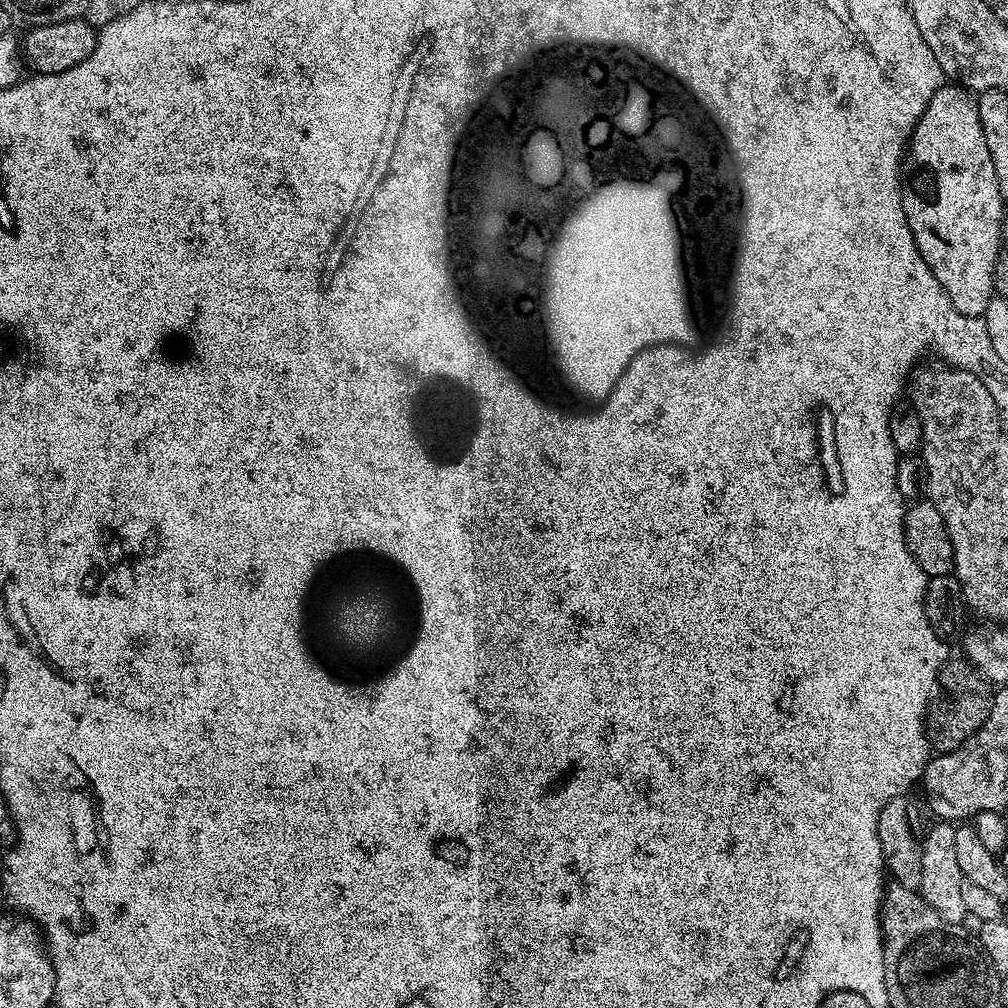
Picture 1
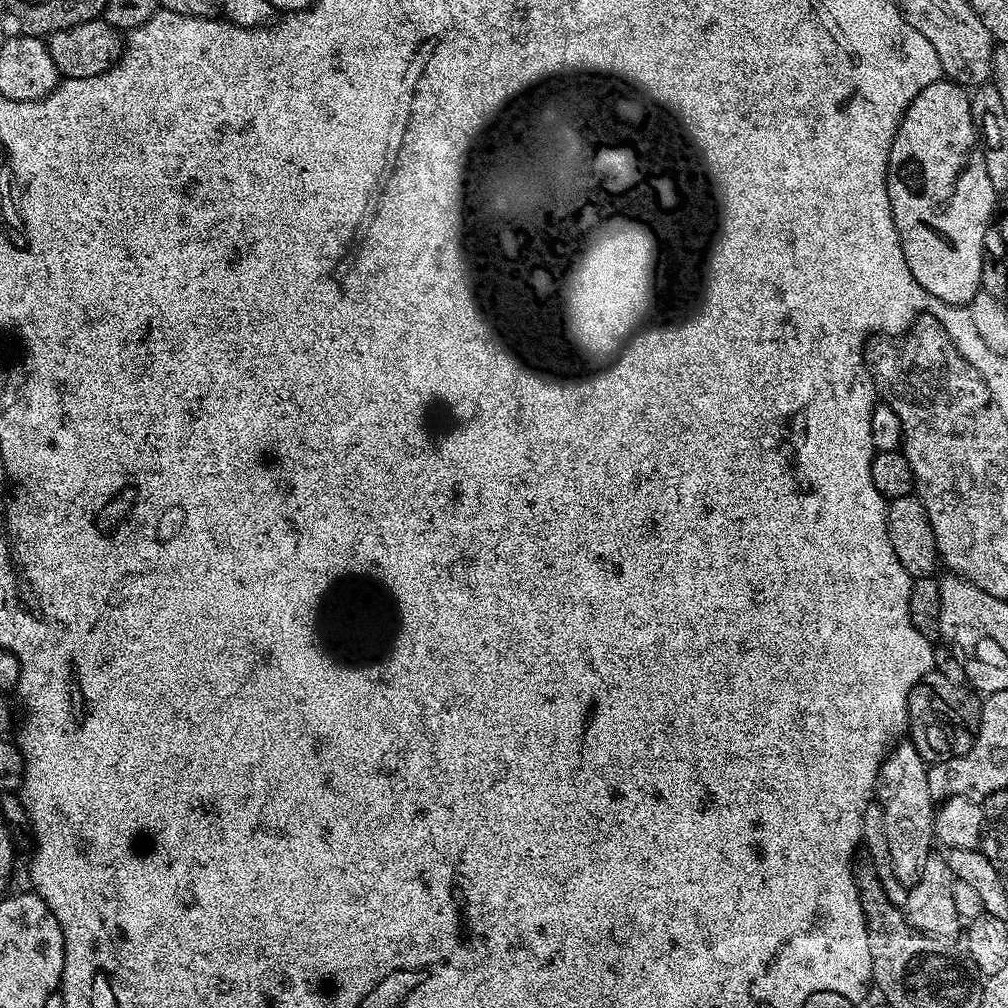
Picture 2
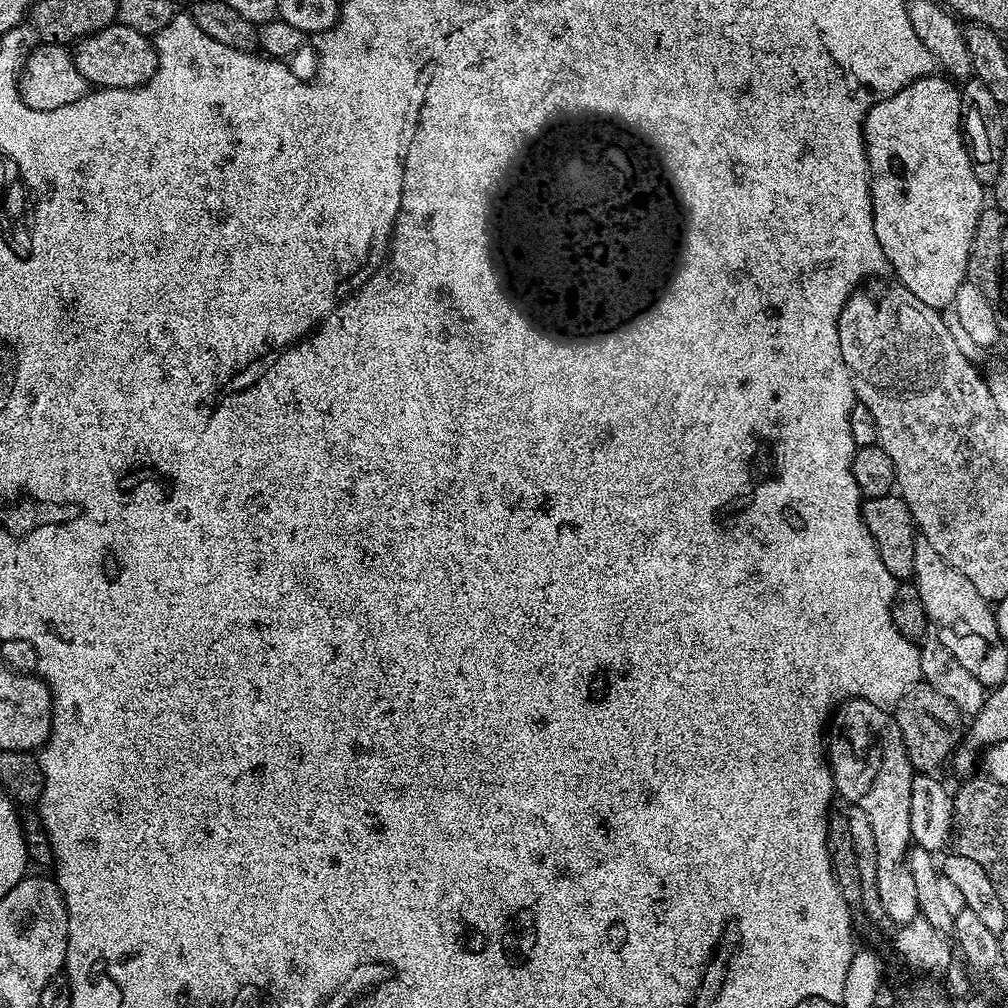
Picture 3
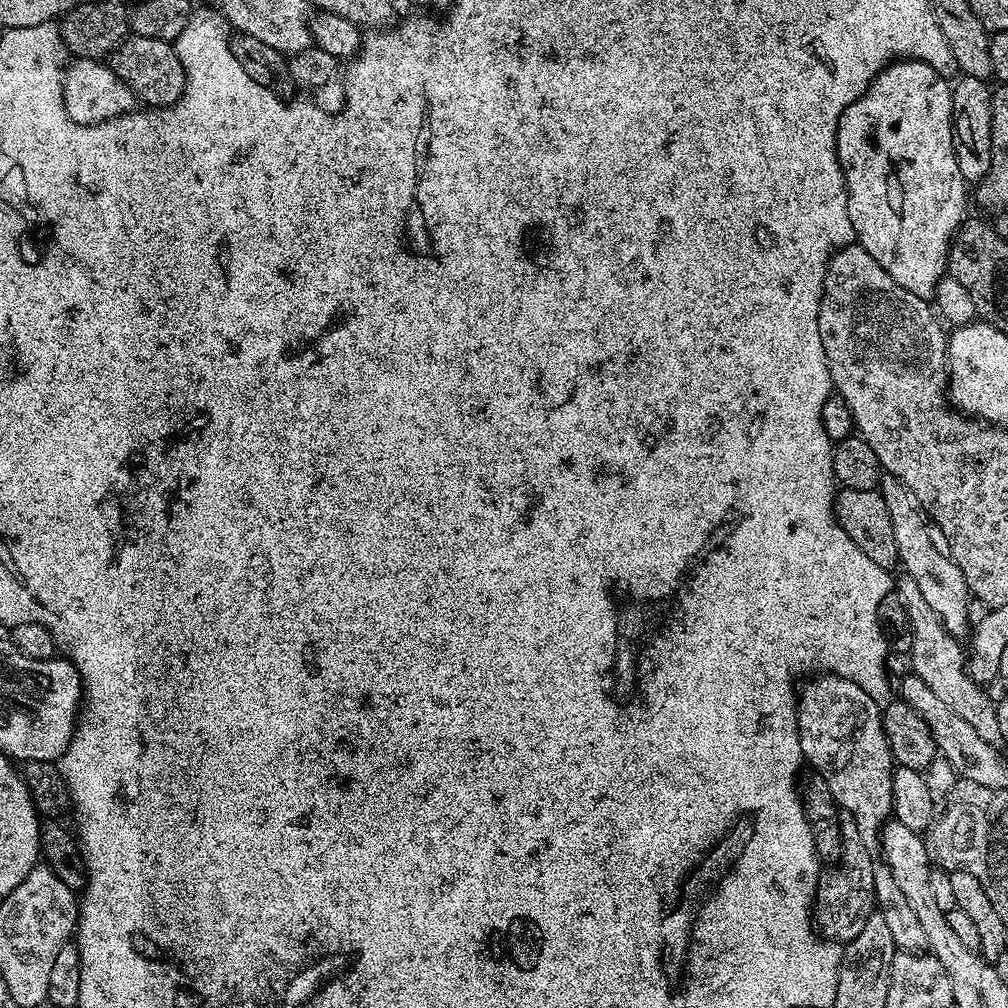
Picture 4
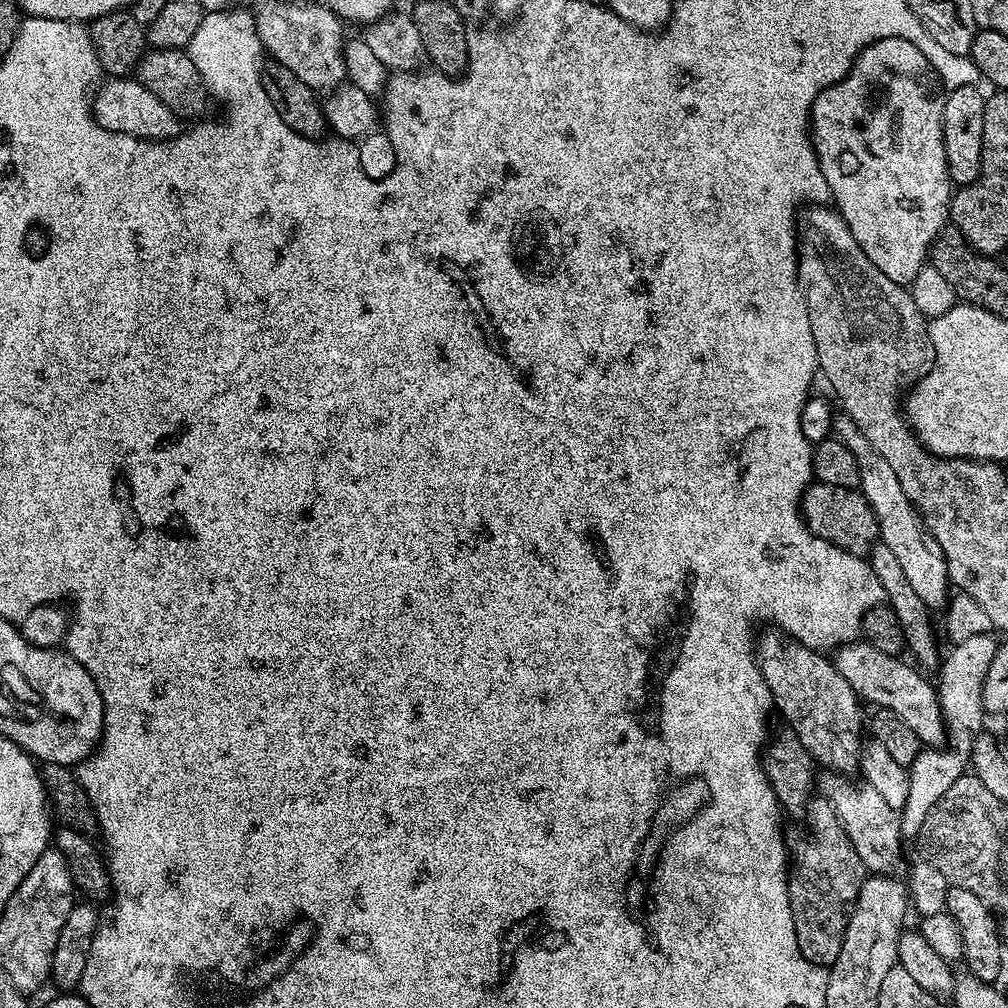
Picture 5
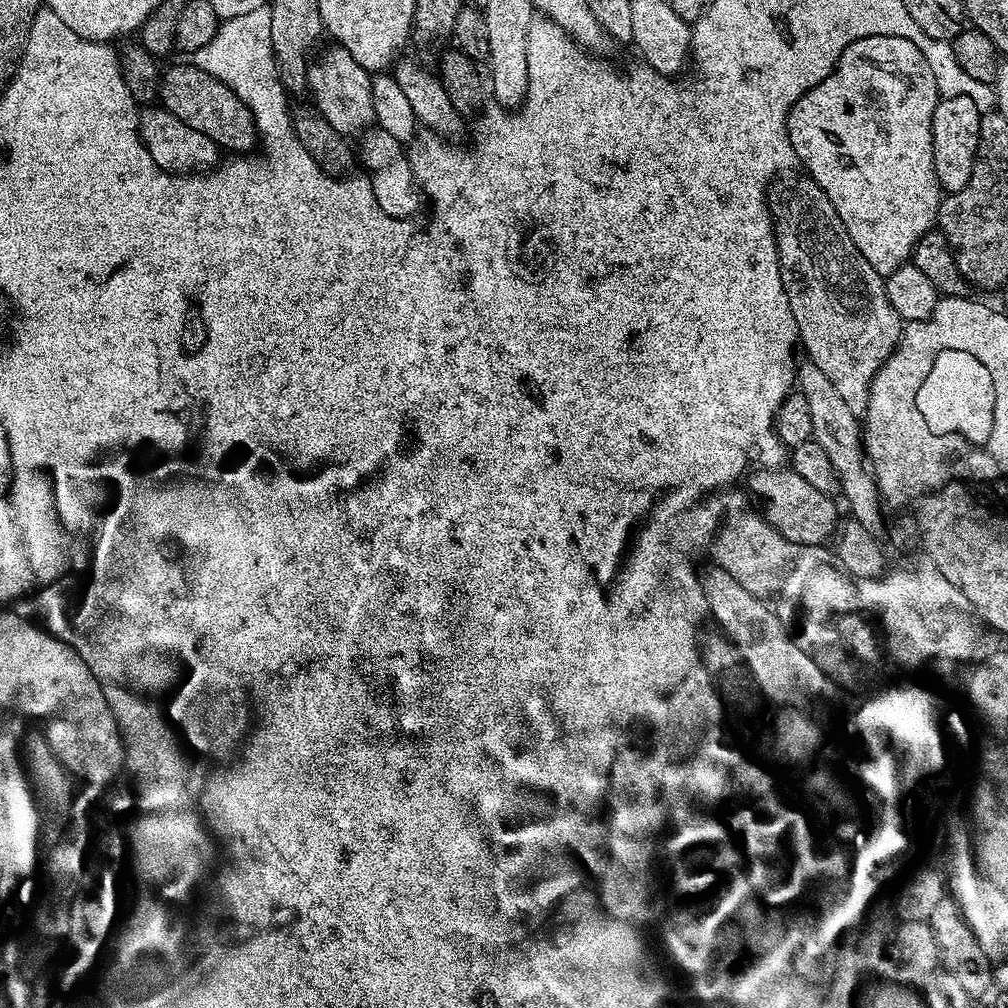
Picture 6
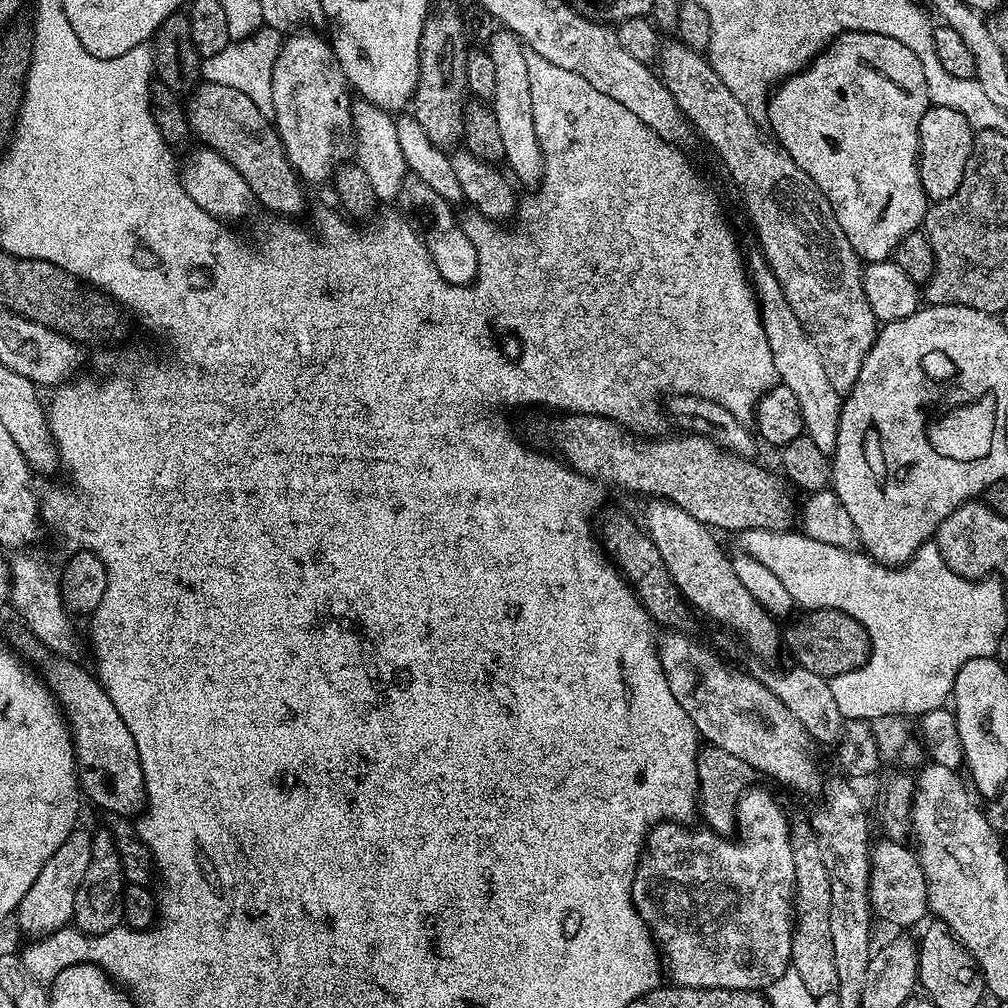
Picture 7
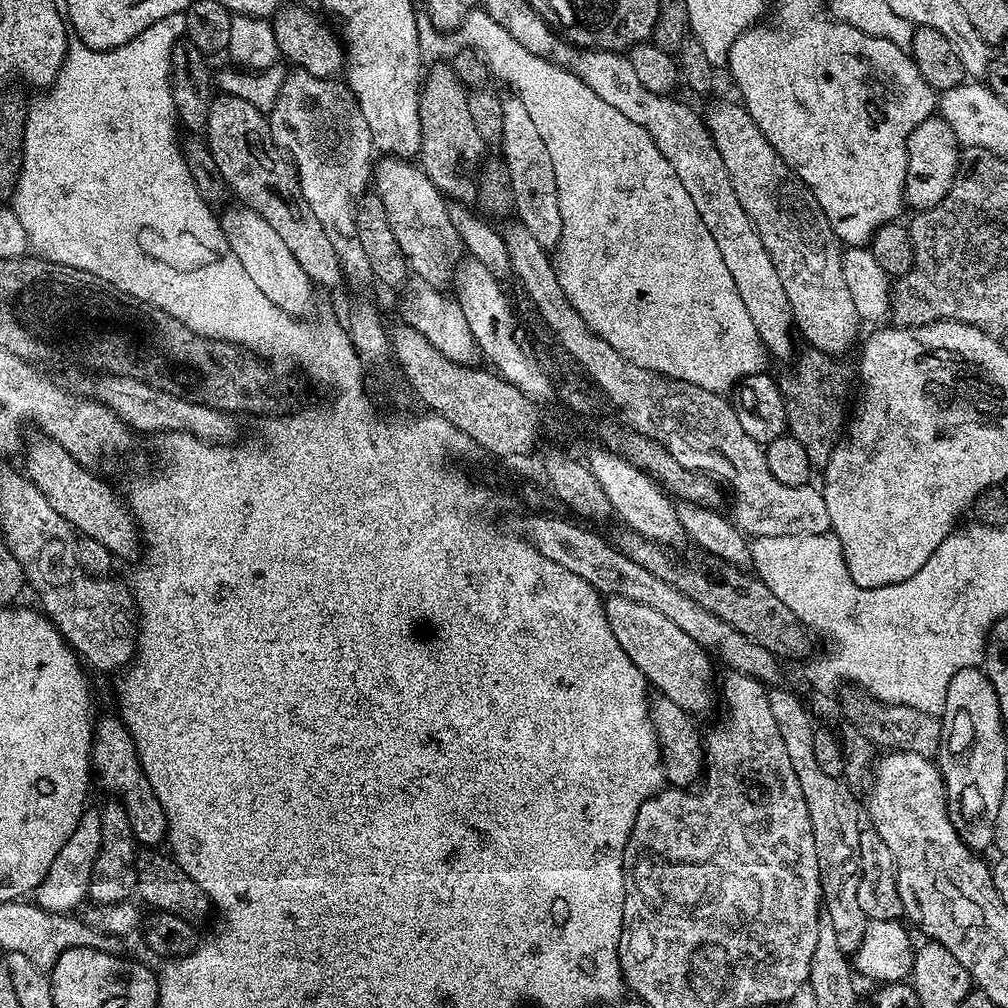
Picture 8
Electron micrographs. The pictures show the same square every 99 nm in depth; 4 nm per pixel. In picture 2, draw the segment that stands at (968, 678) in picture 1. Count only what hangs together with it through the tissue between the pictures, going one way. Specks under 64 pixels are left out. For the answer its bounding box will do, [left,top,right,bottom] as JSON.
[906,670,981,766]

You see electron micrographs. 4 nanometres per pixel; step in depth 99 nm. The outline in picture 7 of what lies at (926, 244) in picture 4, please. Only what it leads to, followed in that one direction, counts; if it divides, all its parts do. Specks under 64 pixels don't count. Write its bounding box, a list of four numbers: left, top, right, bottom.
[766,32,930,261]

